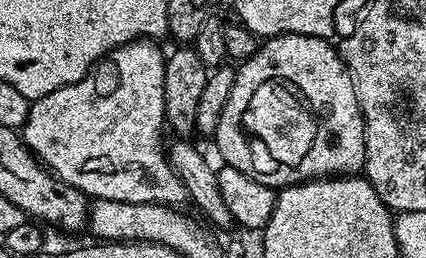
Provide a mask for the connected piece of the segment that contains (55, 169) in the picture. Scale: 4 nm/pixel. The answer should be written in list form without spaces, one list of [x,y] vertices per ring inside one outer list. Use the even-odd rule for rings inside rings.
[[[139,41],[116,48],[110,55],[95,64],[87,76],[68,87],[57,89],[45,97],[34,100],[31,103],[31,112],[21,128],[23,146],[39,160],[46,170],[52,172],[56,179],[82,191],[84,195],[92,200],[108,199],[109,201],[135,203],[135,195],[147,195],[147,189],[141,186],[141,179],[144,177],[146,164],[152,161],[156,155],[155,141],[159,137],[159,130],[164,130],[165,116],[163,114],[163,72],[165,70],[164,52],[159,52],[154,44],[147,41]]]

